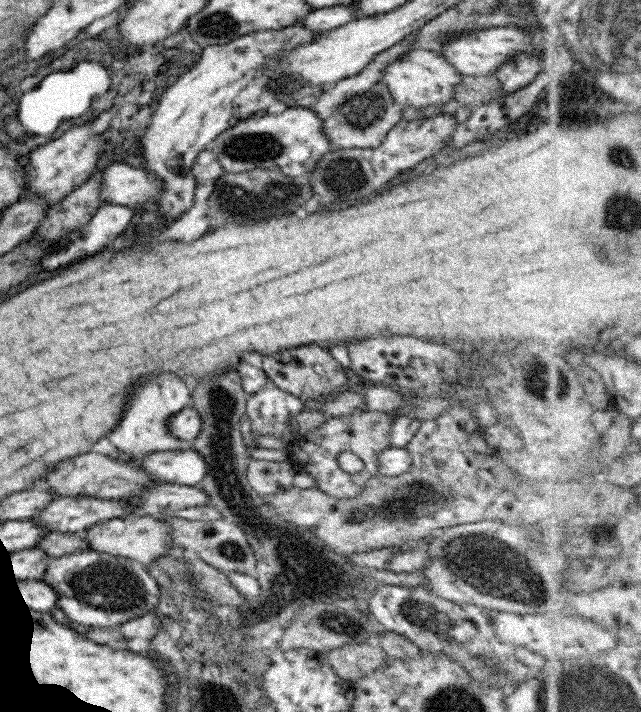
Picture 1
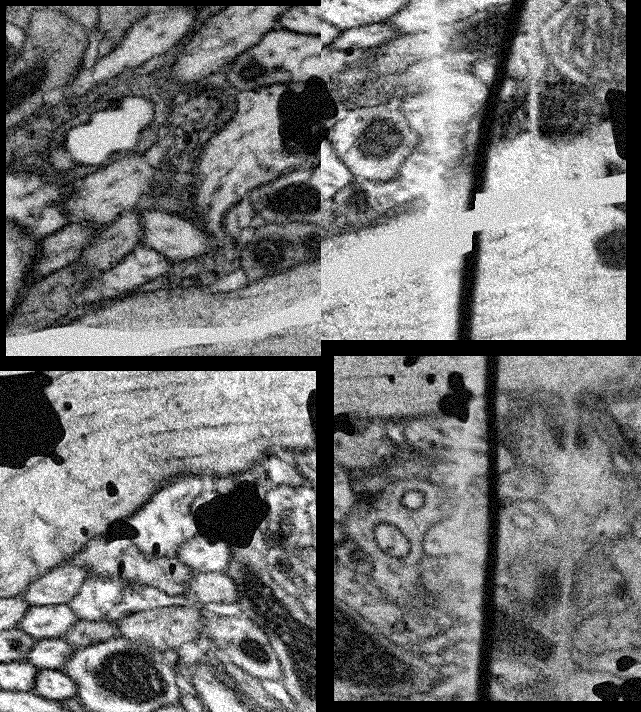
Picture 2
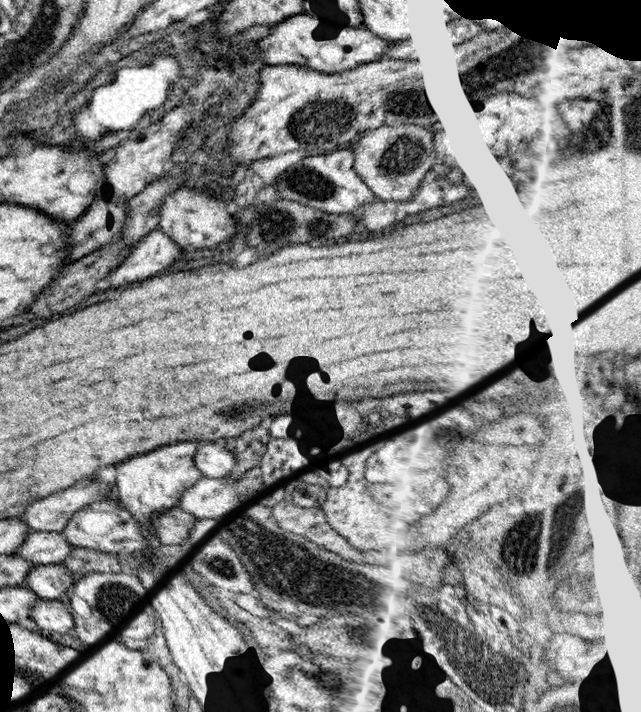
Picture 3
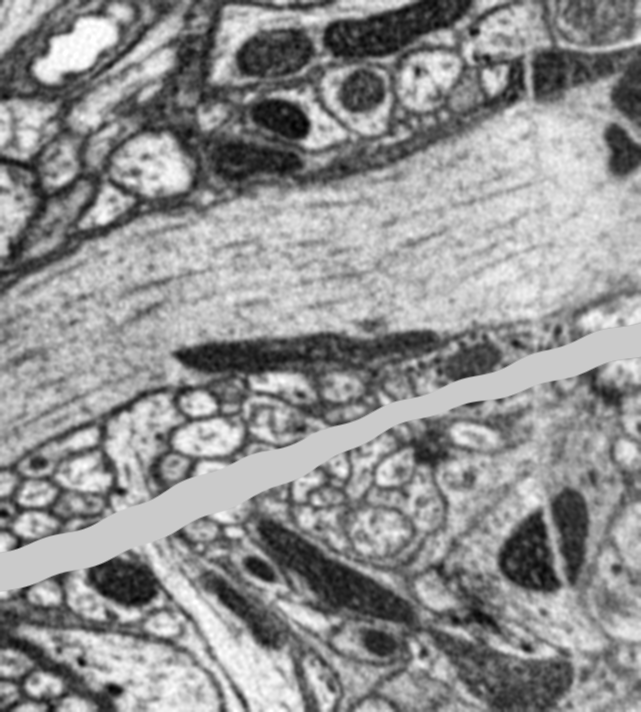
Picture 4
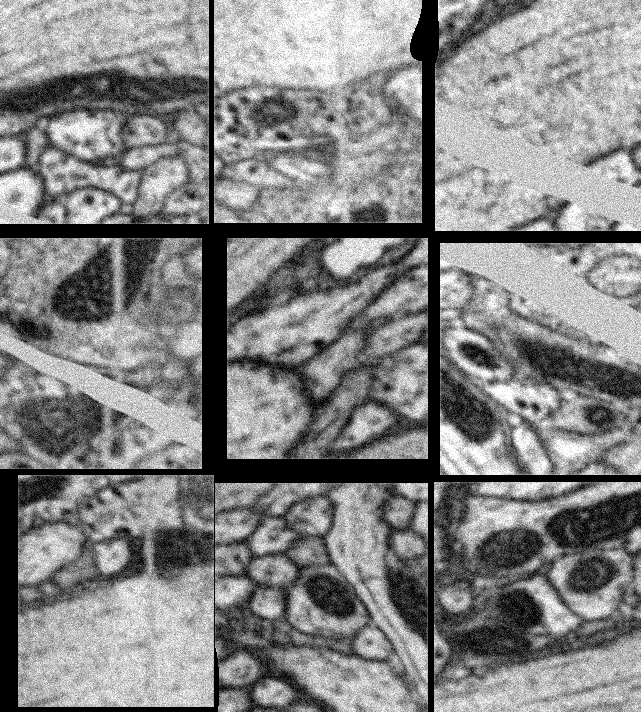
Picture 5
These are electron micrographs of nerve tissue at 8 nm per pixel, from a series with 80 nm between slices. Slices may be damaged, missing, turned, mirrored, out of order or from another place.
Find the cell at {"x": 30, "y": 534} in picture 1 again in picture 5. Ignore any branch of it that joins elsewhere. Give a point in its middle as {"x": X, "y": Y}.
{"x": 272, "y": 536}

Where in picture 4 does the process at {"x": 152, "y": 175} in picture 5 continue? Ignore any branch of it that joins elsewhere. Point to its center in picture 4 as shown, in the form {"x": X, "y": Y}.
{"x": 371, "y": 530}

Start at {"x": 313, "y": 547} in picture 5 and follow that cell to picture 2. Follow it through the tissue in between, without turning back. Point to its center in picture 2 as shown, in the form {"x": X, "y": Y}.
{"x": 82, "y": 633}

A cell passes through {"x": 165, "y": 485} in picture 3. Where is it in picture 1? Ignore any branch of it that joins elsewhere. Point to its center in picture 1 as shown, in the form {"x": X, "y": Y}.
{"x": 143, "y": 429}

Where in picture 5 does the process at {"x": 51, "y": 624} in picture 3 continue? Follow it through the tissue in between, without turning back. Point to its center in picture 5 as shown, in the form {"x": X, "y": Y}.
{"x": 266, "y": 602}

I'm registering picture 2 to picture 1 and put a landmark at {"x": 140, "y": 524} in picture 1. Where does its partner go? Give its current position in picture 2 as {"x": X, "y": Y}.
{"x": 156, "y": 615}

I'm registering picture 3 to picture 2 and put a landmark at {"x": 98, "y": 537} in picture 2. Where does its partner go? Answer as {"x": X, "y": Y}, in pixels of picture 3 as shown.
{"x": 83, "y": 475}

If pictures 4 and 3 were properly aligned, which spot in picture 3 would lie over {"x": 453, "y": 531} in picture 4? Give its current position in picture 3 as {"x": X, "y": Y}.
{"x": 452, "y": 515}

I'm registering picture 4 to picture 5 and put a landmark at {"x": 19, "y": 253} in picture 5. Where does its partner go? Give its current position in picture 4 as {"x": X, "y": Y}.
{"x": 451, "y": 509}

